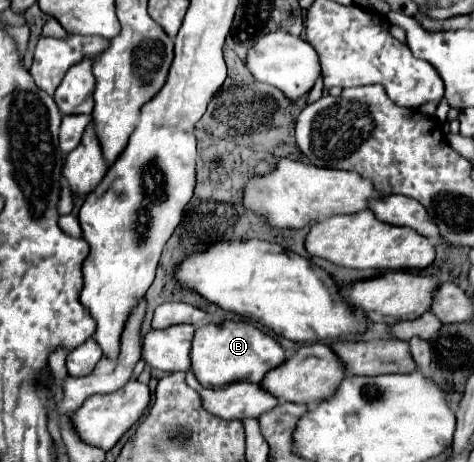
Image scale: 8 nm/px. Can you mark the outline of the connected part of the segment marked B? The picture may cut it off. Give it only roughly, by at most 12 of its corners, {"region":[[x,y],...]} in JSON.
{"region":[[251,322],[199,326],[191,372],[207,388],[261,382],[283,348]]}

